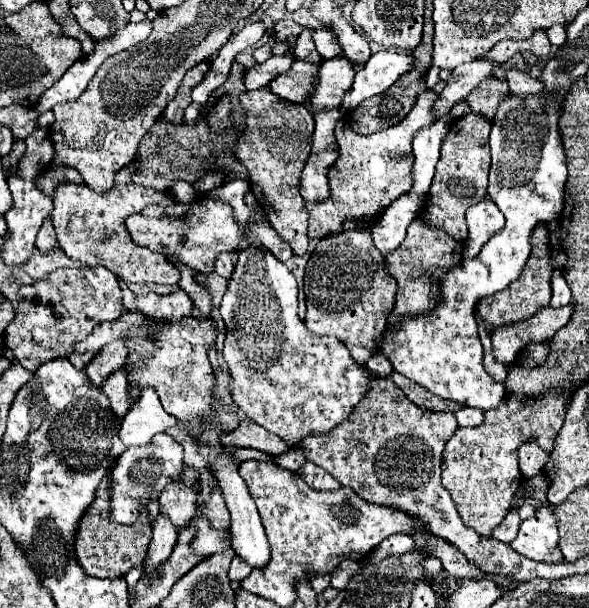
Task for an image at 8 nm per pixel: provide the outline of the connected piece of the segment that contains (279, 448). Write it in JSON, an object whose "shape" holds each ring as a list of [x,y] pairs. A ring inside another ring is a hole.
{"shape":[[[245,419],[241,421],[233,431],[223,433],[219,437],[219,441],[227,447],[253,447],[253,449],[259,449],[259,451],[267,451],[271,455],[281,455],[285,453],[289,447],[285,445],[283,439],[267,433],[267,429],[255,425],[251,419]]]}

